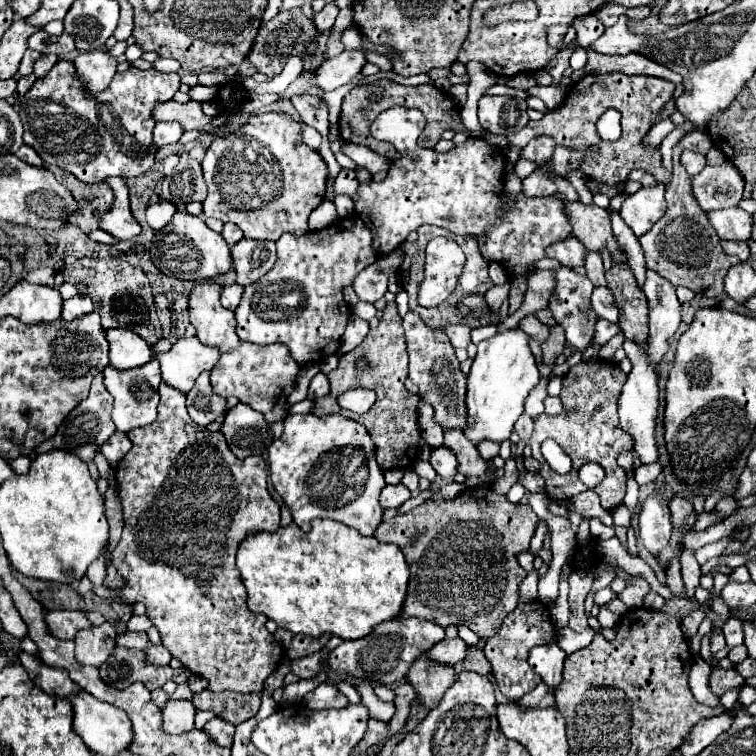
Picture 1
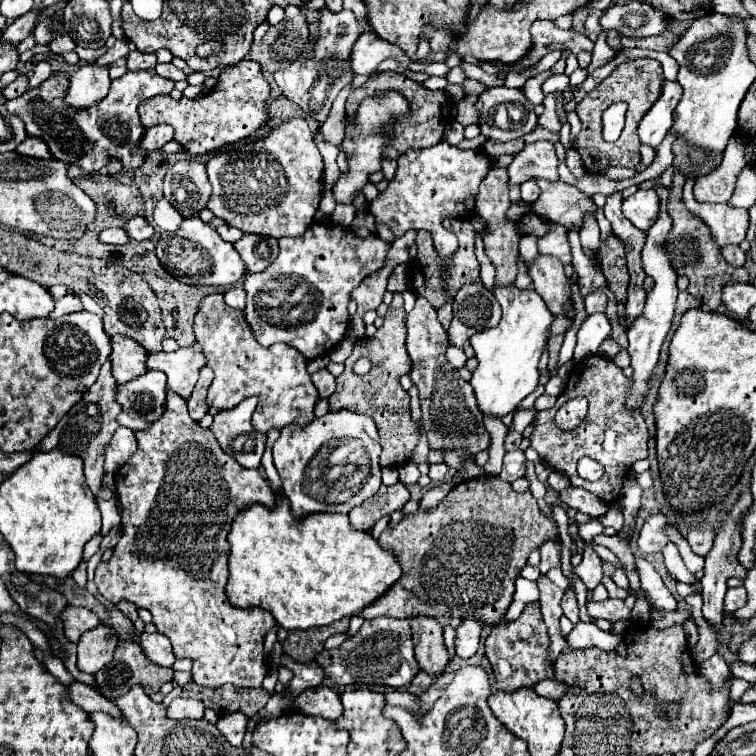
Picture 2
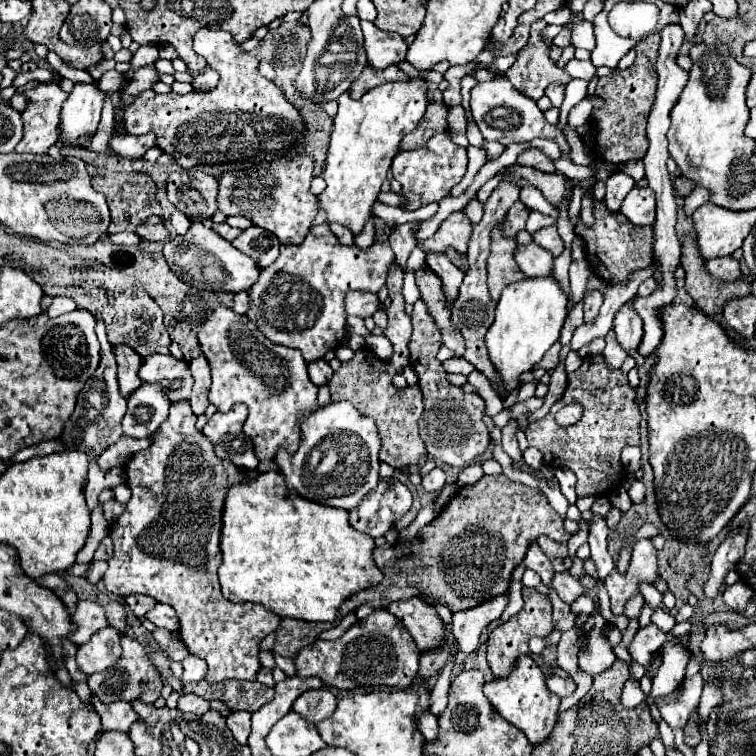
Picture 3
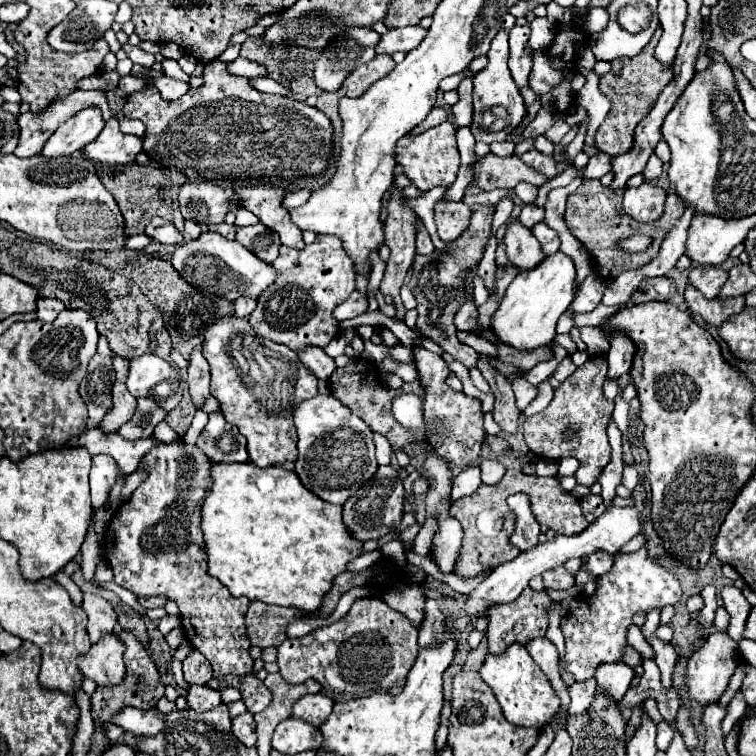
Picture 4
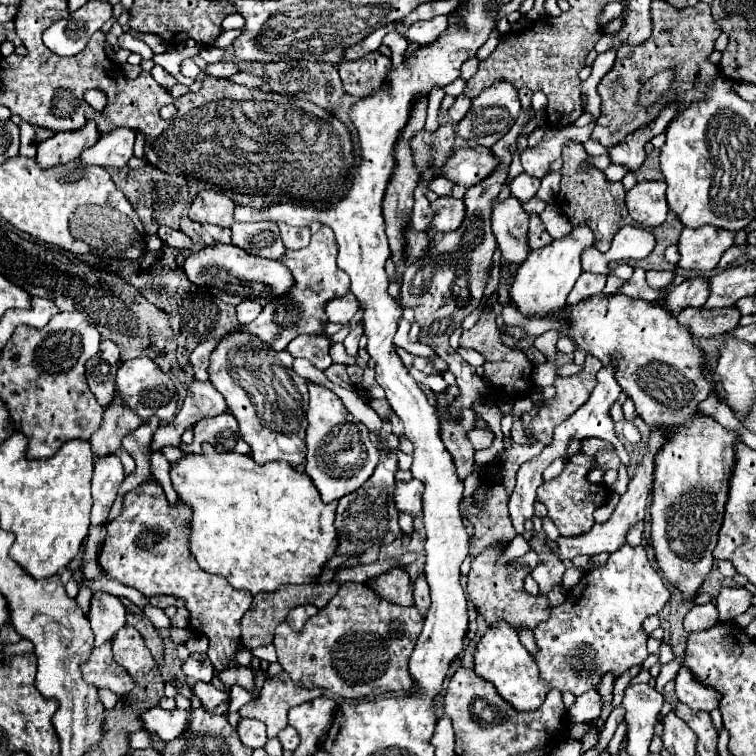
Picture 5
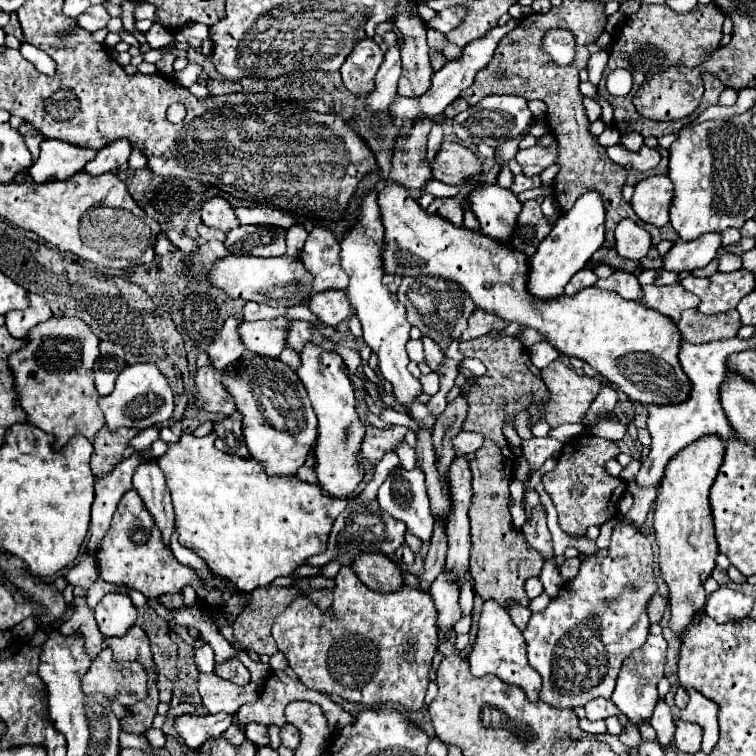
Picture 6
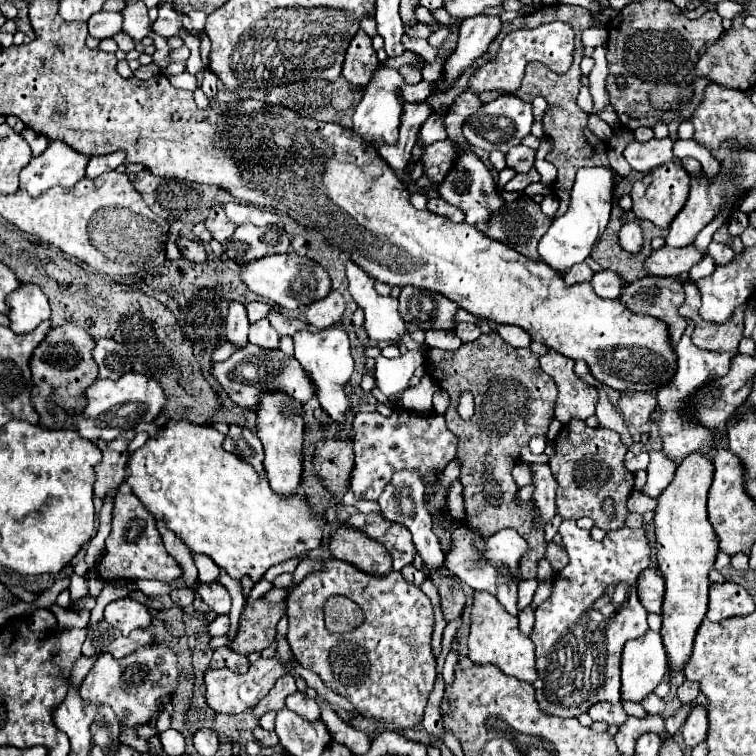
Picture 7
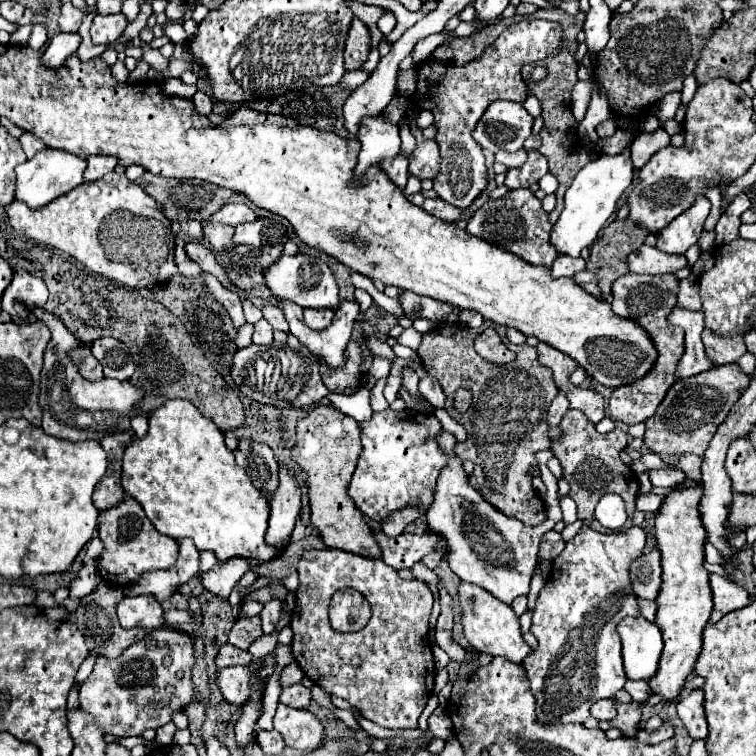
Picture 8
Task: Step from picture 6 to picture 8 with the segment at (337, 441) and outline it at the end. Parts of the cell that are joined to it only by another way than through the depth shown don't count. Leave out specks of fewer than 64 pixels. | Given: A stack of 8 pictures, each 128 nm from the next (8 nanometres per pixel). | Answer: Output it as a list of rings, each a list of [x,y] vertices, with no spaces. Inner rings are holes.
[[[278,300],[278,306],[282,308],[282,312],[290,324],[290,332],[304,346],[308,346],[316,358],[324,360],[330,368],[338,368],[344,364],[344,348],[350,340],[354,320],[360,314],[360,304],[356,300],[344,300],[340,304],[340,308],[336,310],[332,324],[318,332],[310,330],[306,326],[306,322],[302,318],[302,308],[296,306],[294,302]]]

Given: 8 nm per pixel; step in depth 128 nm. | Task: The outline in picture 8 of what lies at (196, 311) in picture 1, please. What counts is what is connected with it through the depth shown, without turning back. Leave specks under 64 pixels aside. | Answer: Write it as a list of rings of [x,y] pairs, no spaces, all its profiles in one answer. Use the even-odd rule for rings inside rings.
[[[280,466],[280,486],[274,494],[274,500],[270,502],[270,524],[266,532],[266,544],[272,544],[276,550],[284,550],[284,546],[290,542],[290,534],[296,526],[296,520],[300,516],[300,488],[298,482],[292,478],[292,474]]]

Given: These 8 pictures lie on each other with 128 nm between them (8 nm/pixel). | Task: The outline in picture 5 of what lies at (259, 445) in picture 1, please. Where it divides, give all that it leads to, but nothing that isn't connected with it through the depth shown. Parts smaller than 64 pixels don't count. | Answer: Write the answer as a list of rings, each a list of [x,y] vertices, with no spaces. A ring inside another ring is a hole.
[[[228,412],[194,424],[193,442],[190,446],[180,442],[179,447],[188,453],[201,454],[203,452],[202,442],[210,442],[216,452],[250,454],[250,446],[238,434],[236,418]]]

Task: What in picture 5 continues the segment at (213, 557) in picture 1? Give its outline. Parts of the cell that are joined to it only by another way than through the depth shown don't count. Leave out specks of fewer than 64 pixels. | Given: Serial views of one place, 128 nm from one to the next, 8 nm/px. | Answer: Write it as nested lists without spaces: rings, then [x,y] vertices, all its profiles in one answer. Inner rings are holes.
[[[146,482],[142,488],[136,488],[128,494],[124,494],[122,500],[122,512],[106,524],[106,540],[102,544],[102,552],[98,556],[98,562],[104,570],[104,576],[110,580],[118,580],[124,586],[136,588],[138,592],[146,594],[146,596],[154,596],[154,594],[172,594],[176,598],[184,598],[186,600],[186,608],[192,614],[190,620],[190,628],[198,634],[204,634],[210,638],[210,648],[208,648],[208,656],[214,664],[216,670],[224,670],[228,666],[236,666],[232,662],[236,648],[236,640],[240,638],[240,618],[244,616],[244,612],[250,608],[252,604],[252,594],[246,590],[234,590],[226,578],[218,576],[218,574],[210,574],[206,570],[202,570],[196,562],[196,558],[190,554],[188,548],[188,520],[190,520],[190,508],[180,504],[176,508],[172,508],[166,502],[164,490],[158,482]]]

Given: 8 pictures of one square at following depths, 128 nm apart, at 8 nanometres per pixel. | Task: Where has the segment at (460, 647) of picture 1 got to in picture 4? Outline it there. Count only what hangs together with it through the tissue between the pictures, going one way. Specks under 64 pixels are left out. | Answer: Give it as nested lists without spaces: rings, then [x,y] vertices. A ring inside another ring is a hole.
[[[624,506],[624,508],[610,508],[606,510],[600,518],[596,518],[584,532],[574,534],[574,536],[556,536],[554,540],[548,540],[544,544],[536,544],[526,552],[520,552],[518,558],[498,566],[476,590],[468,594],[468,602],[464,610],[470,616],[482,616],[484,610],[490,604],[506,604],[512,602],[520,596],[520,592],[528,586],[532,576],[540,576],[546,570],[562,566],[570,558],[588,558],[596,550],[604,550],[608,554],[616,554],[632,536],[640,534],[640,514],[634,506]]]

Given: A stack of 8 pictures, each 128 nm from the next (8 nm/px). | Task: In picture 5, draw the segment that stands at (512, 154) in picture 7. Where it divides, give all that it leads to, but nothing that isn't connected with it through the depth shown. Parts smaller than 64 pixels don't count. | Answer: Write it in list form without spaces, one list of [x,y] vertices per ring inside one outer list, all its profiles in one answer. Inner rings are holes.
[[[594,124],[588,126],[570,126],[570,128],[548,128],[542,142],[536,148],[526,148],[520,154],[524,172],[530,176],[544,178],[550,172],[550,164],[560,158],[564,144],[568,140],[584,142],[590,138],[590,132],[594,130]]]

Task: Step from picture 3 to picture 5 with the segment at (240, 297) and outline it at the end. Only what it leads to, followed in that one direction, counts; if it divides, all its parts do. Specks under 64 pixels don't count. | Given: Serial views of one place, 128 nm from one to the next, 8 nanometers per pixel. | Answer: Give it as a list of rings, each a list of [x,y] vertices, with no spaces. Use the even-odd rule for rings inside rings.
[[[242,302],[236,306],[236,312],[238,312],[238,322],[248,324],[262,312],[262,306],[258,302]]]

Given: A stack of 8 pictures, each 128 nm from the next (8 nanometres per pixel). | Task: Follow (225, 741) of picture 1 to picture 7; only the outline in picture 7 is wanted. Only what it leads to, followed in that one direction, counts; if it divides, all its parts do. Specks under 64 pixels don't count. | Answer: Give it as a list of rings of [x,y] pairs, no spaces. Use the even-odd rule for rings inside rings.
[[[260,726],[254,728],[254,738],[256,738],[262,746],[278,746],[278,736],[276,736],[276,732],[262,730]]]

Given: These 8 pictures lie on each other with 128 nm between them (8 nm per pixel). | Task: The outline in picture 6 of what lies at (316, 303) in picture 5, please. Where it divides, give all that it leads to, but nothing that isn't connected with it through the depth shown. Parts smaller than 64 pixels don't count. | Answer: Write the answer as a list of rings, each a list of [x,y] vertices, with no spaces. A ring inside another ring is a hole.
[[[316,226],[310,232],[310,236],[300,252],[300,260],[316,278],[314,292],[322,292],[328,288],[332,288],[332,290],[346,288],[348,278],[346,278],[346,272],[340,268],[338,250],[340,250],[338,240],[326,228]],[[286,318],[242,322],[240,338],[250,352],[264,354],[266,358],[278,358],[286,346],[286,324]]]

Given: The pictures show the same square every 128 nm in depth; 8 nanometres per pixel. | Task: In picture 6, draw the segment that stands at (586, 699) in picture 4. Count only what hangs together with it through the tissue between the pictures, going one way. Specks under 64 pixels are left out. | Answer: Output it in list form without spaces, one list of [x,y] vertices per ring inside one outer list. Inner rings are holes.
[[[596,698],[596,700],[588,702],[584,706],[584,710],[586,710],[586,718],[588,720],[606,720],[610,716],[618,716],[620,714],[620,710],[614,706],[614,702],[610,702],[606,698]]]

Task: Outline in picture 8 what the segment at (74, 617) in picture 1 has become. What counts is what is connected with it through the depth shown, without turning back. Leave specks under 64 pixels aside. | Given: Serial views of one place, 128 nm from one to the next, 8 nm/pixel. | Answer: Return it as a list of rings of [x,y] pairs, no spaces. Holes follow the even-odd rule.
[[[150,594],[128,596],[118,604],[118,620],[122,628],[140,626],[144,630],[154,630],[164,624],[164,610],[156,598],[150,598]]]

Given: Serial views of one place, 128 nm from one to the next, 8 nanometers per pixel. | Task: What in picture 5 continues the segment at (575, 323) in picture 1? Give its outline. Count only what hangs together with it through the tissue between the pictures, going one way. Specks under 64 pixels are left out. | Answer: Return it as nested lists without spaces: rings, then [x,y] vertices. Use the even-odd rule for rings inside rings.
[[[510,196],[504,202],[494,200],[492,232],[496,236],[502,258],[510,264],[522,264],[528,256],[528,214],[518,198]]]

